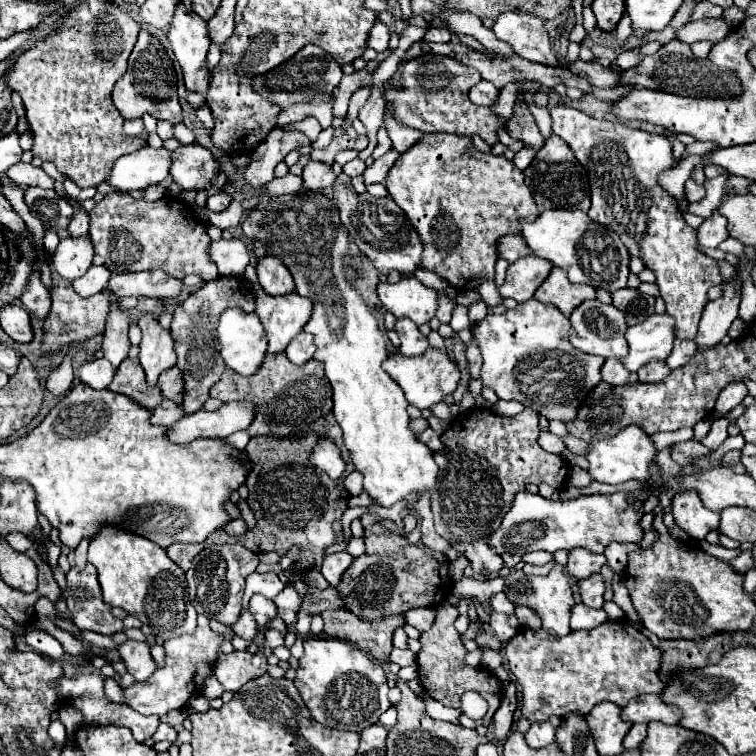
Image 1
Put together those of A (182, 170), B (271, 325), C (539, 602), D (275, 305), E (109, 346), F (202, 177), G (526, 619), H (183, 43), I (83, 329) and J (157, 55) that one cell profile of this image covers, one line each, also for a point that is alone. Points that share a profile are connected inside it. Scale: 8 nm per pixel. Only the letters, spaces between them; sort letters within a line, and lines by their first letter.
A F
B D
C
E
G
H
I
J

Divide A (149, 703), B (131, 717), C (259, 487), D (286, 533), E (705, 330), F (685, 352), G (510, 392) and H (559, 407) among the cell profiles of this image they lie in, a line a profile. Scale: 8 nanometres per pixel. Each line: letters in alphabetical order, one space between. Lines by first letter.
A
B
C D
E
F
G H

